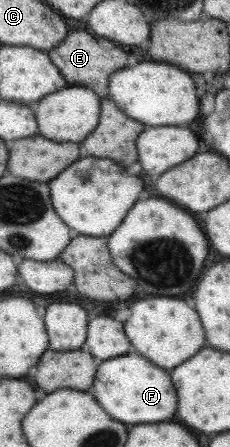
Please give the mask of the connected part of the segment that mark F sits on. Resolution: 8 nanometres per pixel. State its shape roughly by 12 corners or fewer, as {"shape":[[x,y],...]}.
{"shape":[[141,355],[103,361],[87,393],[121,423],[175,415],[169,375]]}

